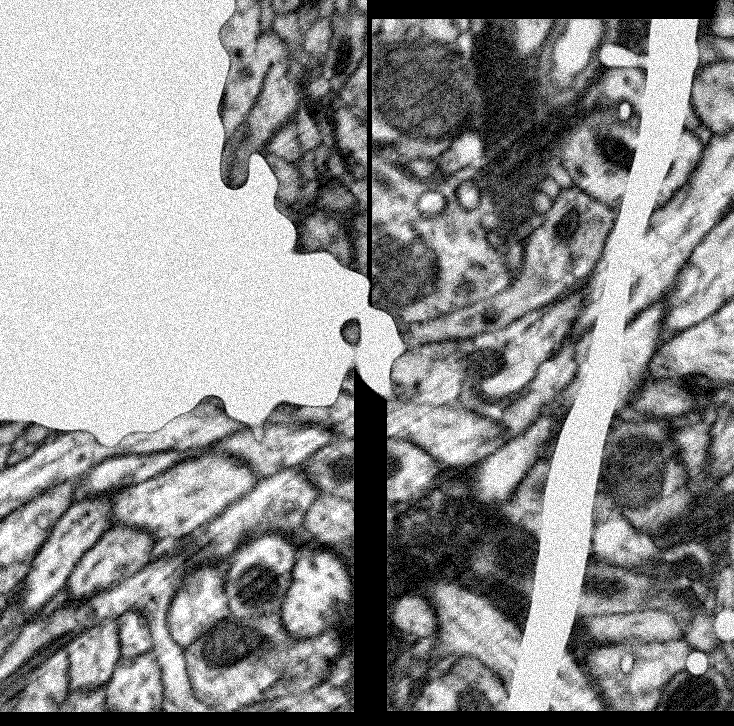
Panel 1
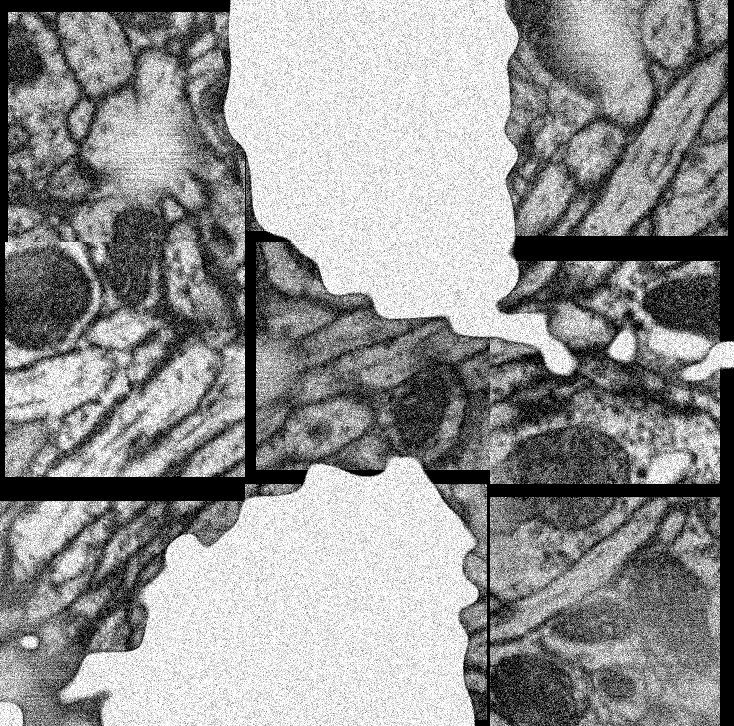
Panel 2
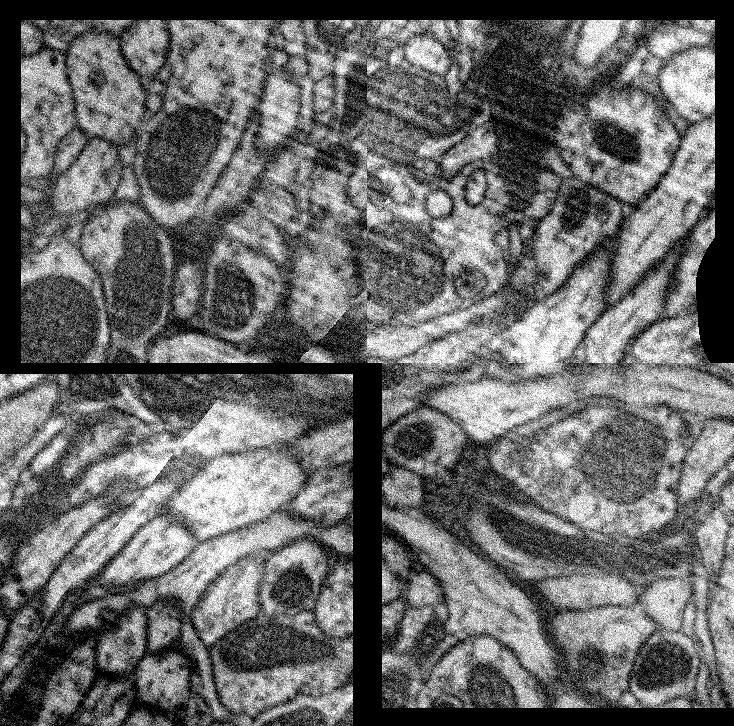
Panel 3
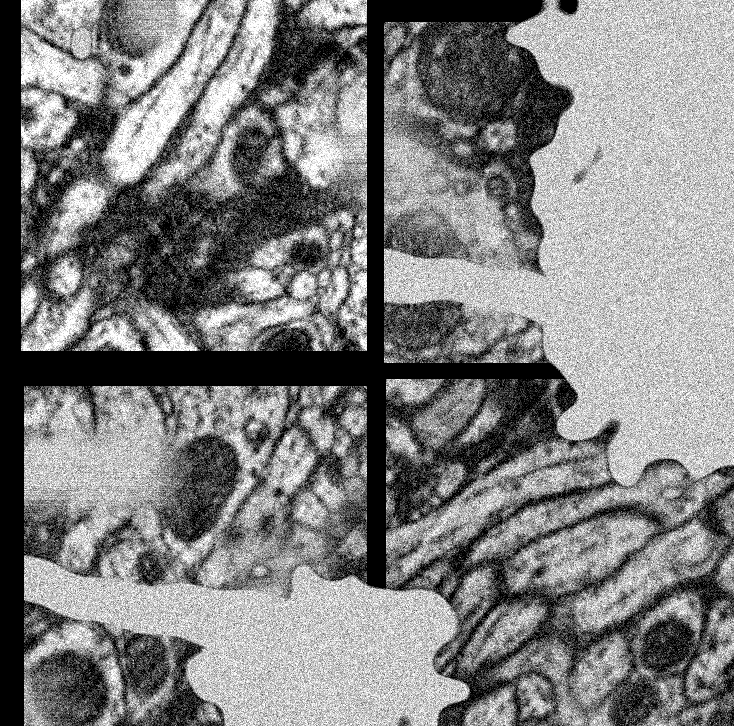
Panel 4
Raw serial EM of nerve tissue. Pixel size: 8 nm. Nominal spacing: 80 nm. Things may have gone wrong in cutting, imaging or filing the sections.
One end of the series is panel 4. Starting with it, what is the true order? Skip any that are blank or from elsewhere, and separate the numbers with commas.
4, 1, 3, 2

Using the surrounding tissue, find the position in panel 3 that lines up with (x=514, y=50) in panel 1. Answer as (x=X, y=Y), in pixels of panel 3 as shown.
(x=527, y=50)

